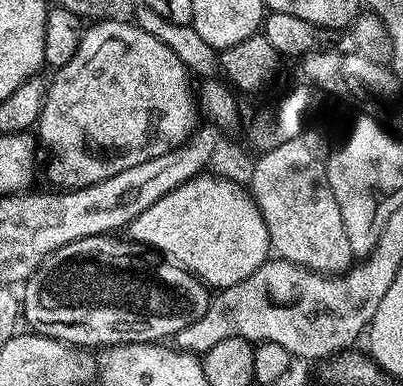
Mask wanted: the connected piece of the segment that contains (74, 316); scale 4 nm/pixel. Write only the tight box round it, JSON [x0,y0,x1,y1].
[20,233,211,348]

